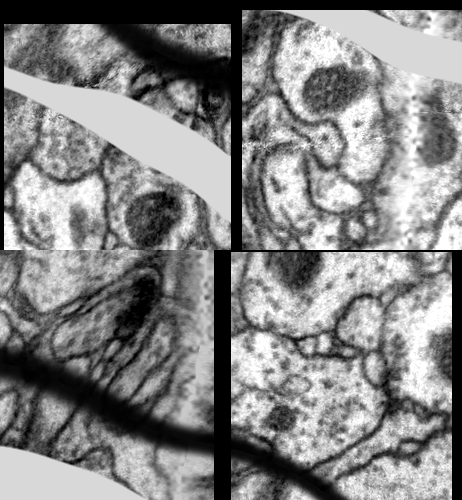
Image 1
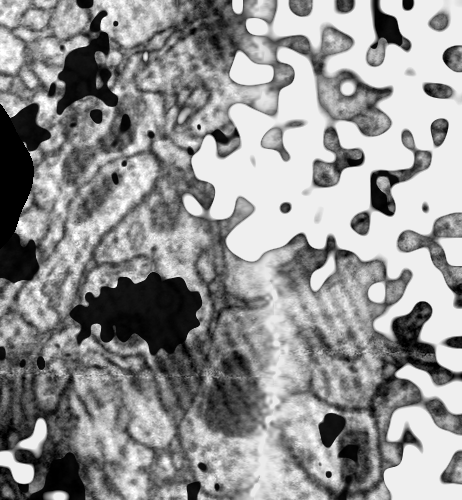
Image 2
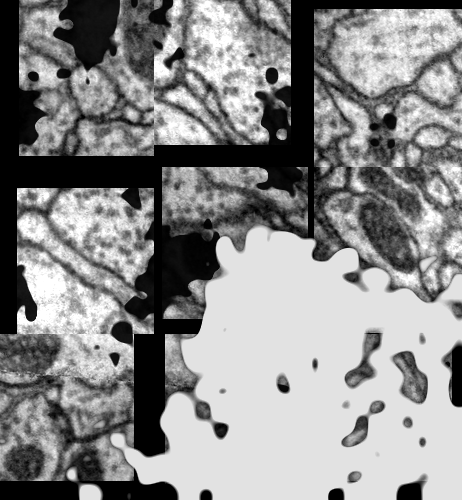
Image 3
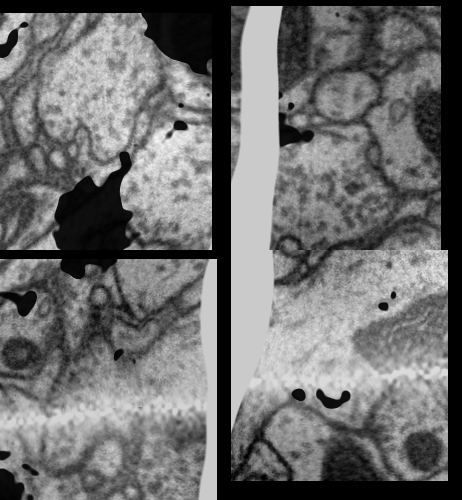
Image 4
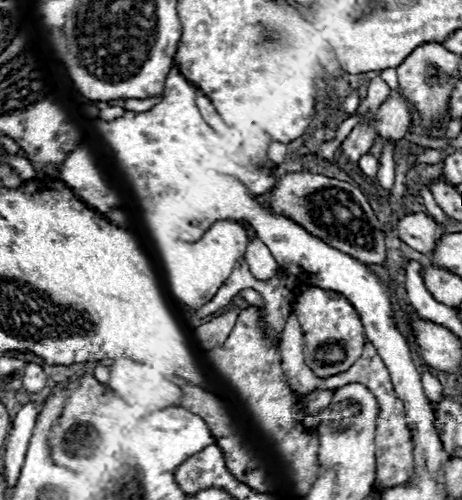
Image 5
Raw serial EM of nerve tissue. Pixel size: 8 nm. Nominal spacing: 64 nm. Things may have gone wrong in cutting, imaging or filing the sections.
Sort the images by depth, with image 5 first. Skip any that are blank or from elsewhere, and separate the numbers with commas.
5, 4, 3, 2, 1

